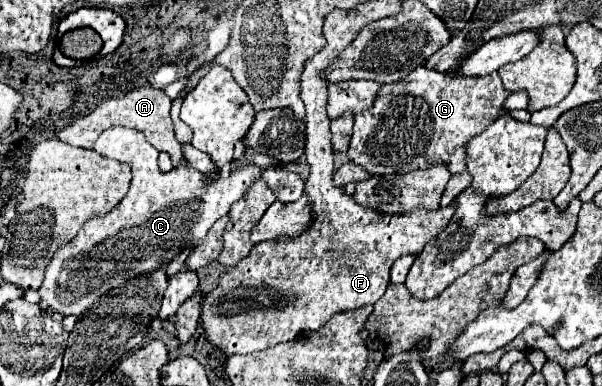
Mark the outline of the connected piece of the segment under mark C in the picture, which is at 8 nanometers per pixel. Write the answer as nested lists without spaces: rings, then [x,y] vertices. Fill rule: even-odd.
[[[124,126],[104,130],[94,142],[94,150],[100,156],[130,164],[132,182],[126,198],[106,218],[88,220],[74,240],[54,252],[46,266],[38,294],[52,312],[62,316],[80,316],[114,286],[170,262],[186,246],[196,246],[210,226],[226,216],[230,206],[260,178],[256,164],[244,164],[212,184],[204,184],[204,174],[192,166],[178,166],[164,174],[156,164],[156,148],[142,132]]]

